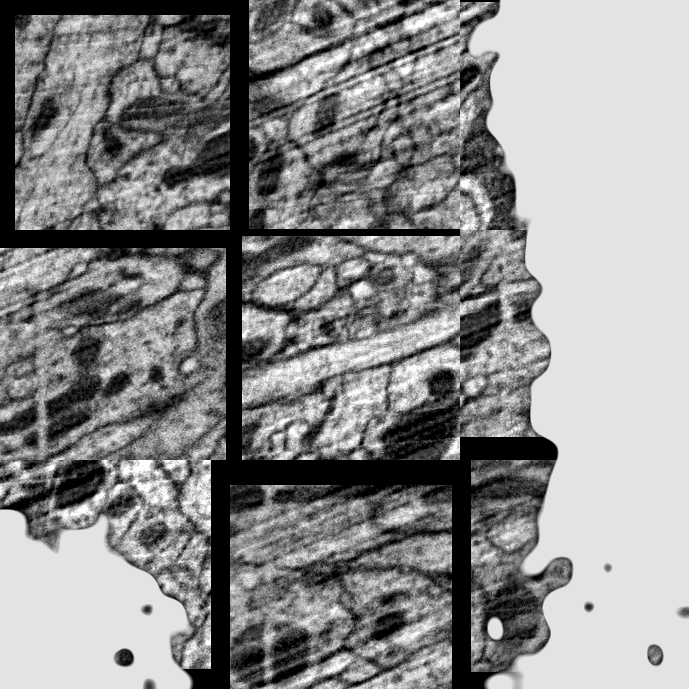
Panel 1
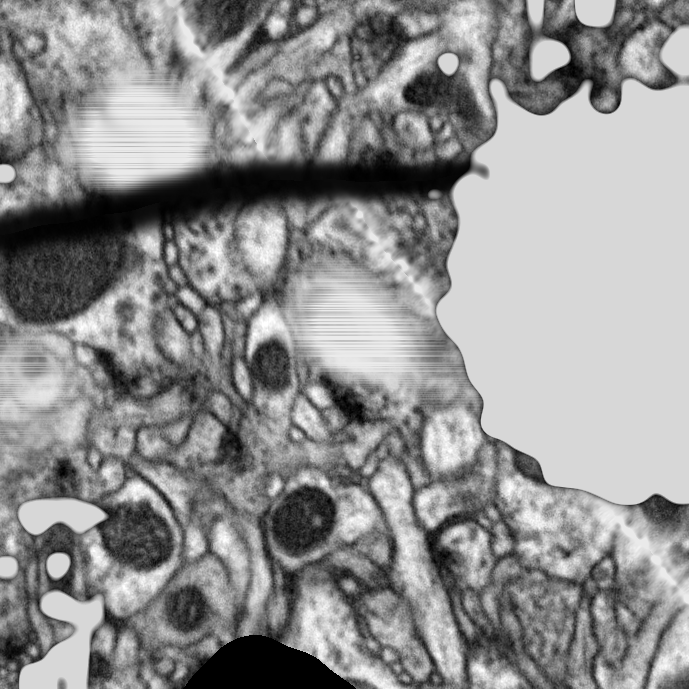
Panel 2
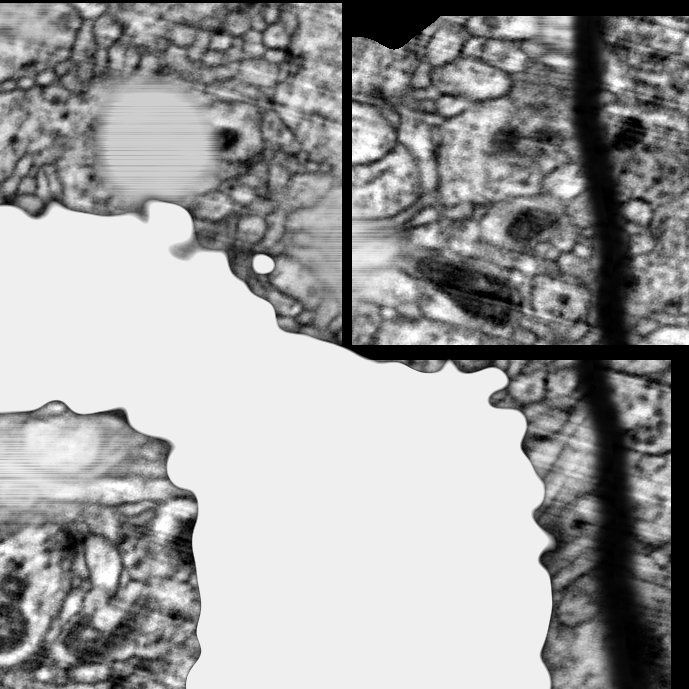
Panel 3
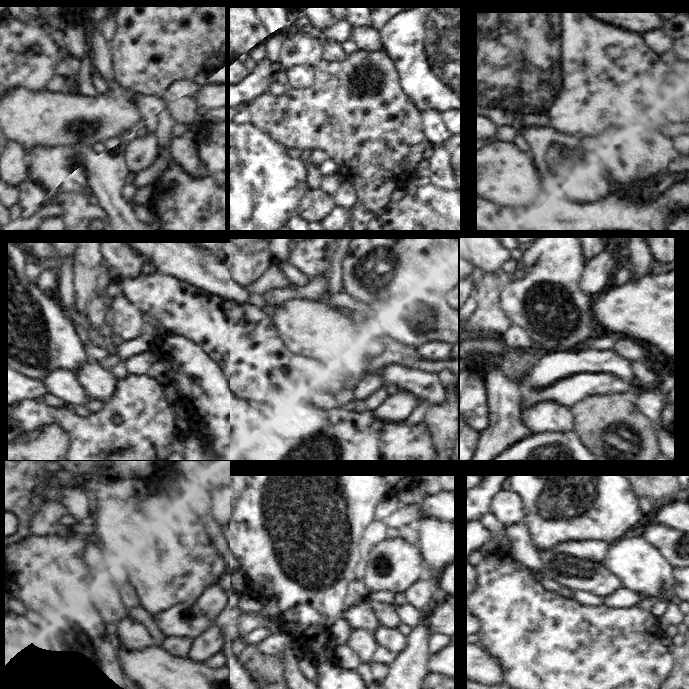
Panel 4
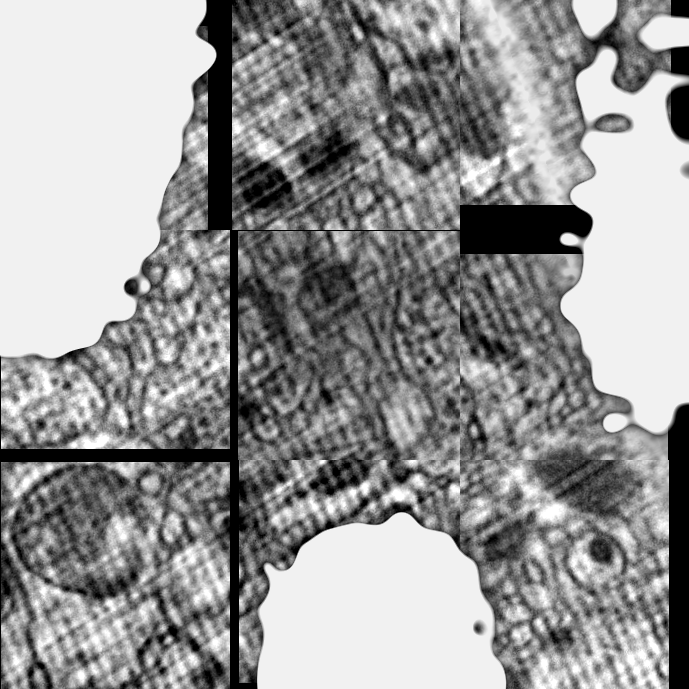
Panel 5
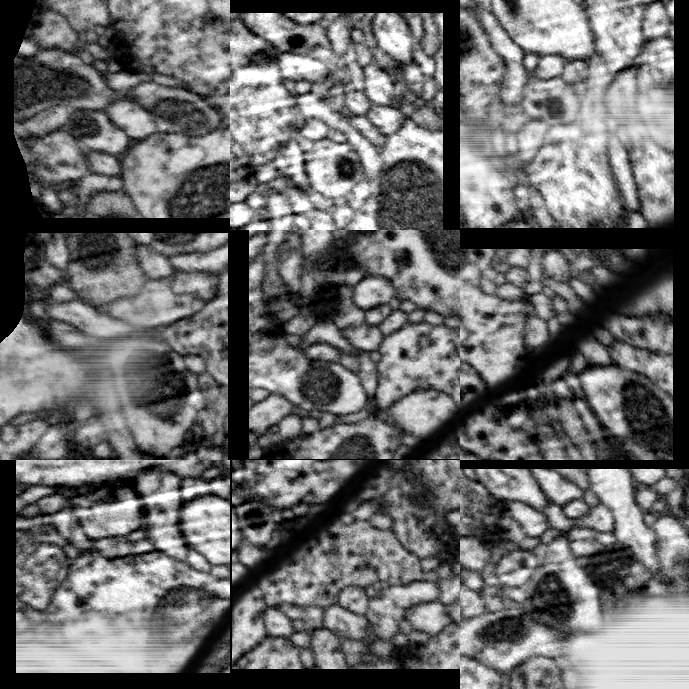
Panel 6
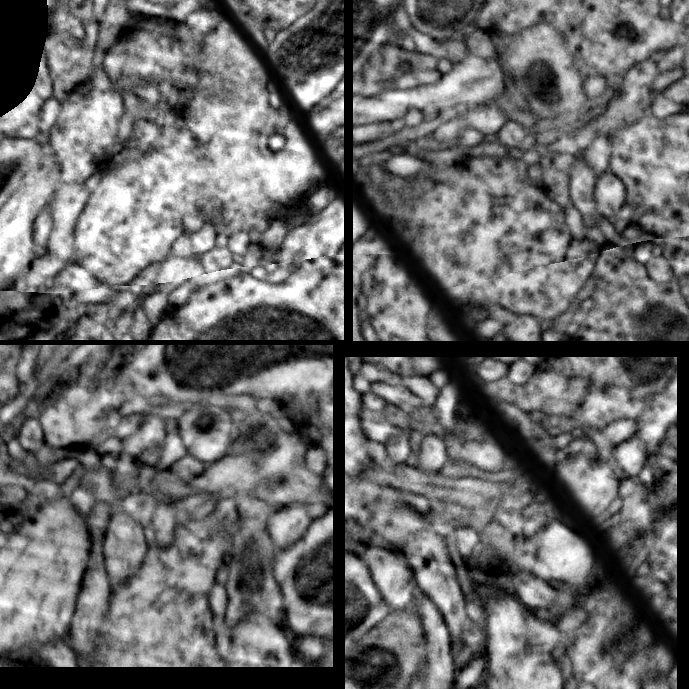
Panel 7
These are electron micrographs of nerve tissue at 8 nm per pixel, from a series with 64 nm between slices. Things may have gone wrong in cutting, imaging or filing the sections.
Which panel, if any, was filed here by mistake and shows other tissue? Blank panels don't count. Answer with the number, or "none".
1

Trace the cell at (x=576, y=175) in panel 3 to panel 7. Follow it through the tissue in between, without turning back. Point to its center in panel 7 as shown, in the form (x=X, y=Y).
(x=609, y=196)

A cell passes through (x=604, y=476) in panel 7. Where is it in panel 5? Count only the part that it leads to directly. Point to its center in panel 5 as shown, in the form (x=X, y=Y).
(x=204, y=573)

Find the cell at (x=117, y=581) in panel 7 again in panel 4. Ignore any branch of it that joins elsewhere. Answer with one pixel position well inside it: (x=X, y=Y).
(x=472, y=661)

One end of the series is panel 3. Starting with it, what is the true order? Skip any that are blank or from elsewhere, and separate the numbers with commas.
3, 5, 6, 2, 4, 7

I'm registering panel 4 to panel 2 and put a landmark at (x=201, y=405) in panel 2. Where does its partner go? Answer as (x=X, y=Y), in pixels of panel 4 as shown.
(x=446, y=397)

